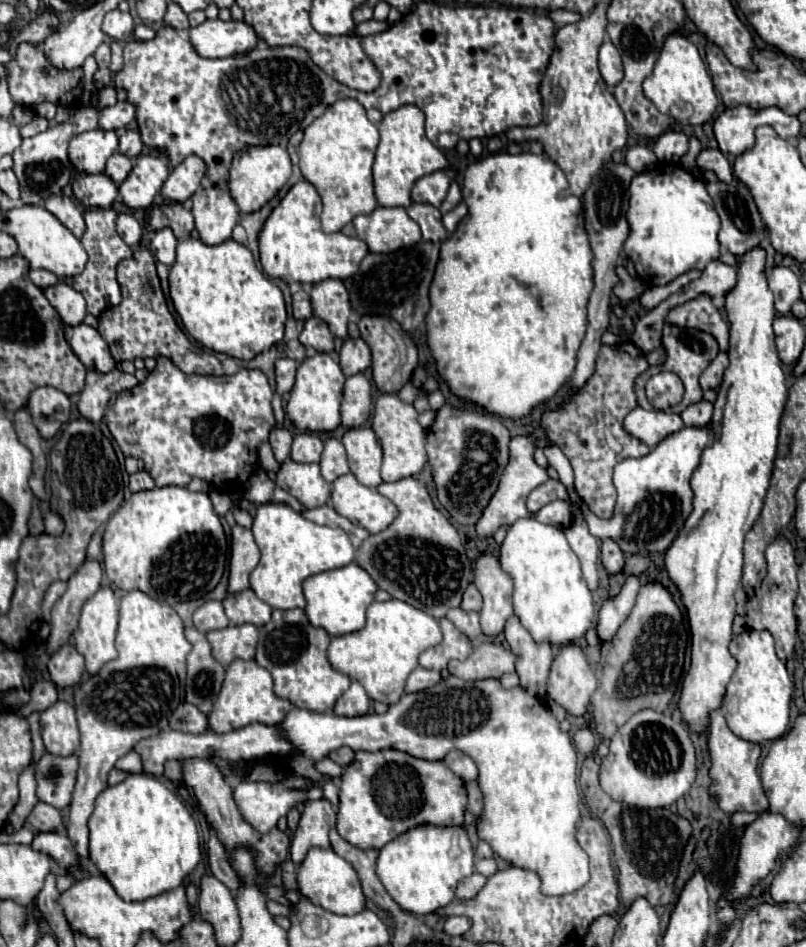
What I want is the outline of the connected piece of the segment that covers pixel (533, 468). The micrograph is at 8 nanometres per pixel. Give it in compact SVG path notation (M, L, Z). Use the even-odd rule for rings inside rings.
M536 428L532 434L528 436L516 436L510 442L510 462L502 474L498 492L492 496L488 508L484 510L482 518L476 524L476 534L480 538L490 538L500 526L504 524L514 524L518 518L528 518L528 510L526 510L526 496L530 494L530 490L534 490L536 486L540 486L542 482L548 480L546 468L538 466L534 460L534 450L536 450L536 440L544 440L546 438L546 430L544 428Z

